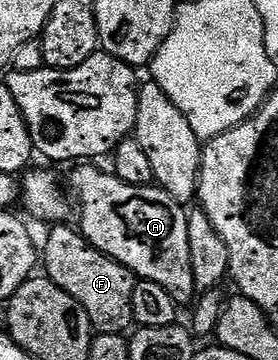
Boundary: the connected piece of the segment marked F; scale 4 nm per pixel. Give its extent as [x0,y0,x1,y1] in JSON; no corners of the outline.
[43,222,138,336]

